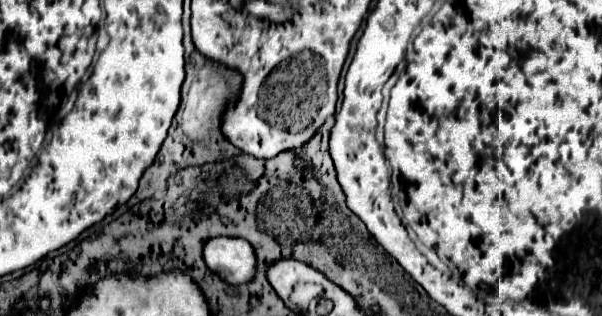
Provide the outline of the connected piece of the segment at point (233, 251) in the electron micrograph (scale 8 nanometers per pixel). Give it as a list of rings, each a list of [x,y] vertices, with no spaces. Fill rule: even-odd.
[[[215,237],[203,247],[207,267],[229,285],[245,285],[255,279],[257,255],[249,241],[239,237]]]

